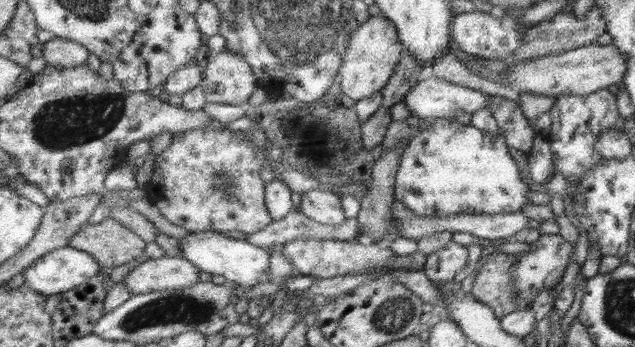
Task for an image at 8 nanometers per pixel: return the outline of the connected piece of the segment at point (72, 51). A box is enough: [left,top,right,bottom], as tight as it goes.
[43,37,89,69]

